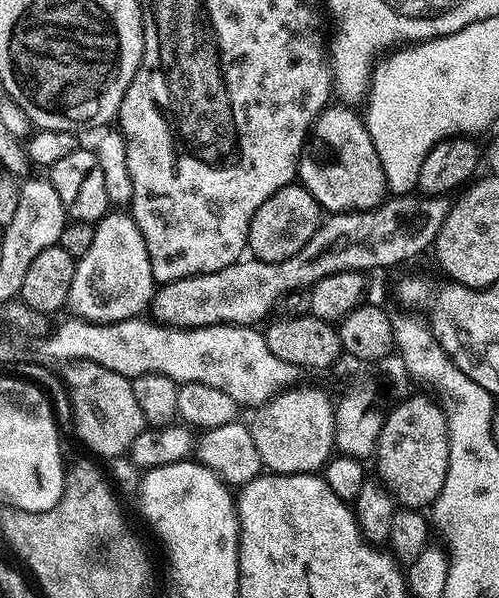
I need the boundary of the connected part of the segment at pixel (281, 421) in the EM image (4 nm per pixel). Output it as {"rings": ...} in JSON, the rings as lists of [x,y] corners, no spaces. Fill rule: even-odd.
{"rings":[[[295,383],[277,393],[270,398],[269,401],[265,401],[264,404],[257,406],[253,410],[254,418],[249,418],[248,424],[250,426],[250,434],[252,435],[252,443],[256,443],[256,451],[260,454],[263,466],[271,473],[318,473],[319,470],[325,466],[326,462],[330,460],[332,454],[335,452],[334,448],[334,407],[335,402],[330,401],[330,397],[321,389],[318,385],[301,385],[301,383]]]}

